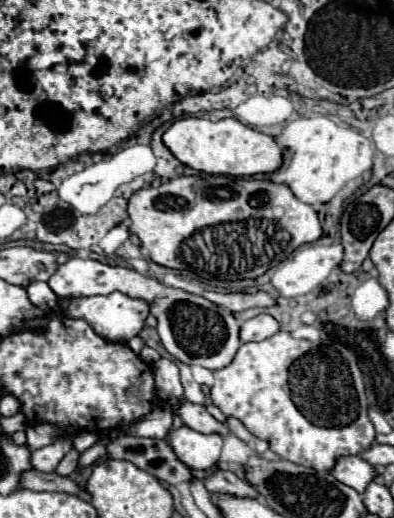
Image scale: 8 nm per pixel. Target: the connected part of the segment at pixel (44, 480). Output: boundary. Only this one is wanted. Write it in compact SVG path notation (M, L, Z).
M37 469L23 471L21 479L19 479L19 487L31 489L31 491L65 491L65 493L79 495L81 499L89 501L89 495L85 493L85 489L81 489L69 477L57 475L55 471L53 473L43 473L43 471L37 471Z

